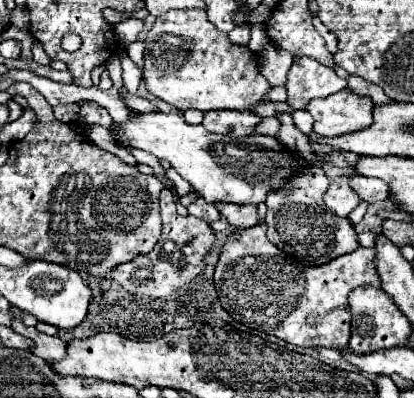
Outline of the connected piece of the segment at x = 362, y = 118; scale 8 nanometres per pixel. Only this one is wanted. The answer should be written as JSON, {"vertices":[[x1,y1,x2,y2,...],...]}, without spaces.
{"vertices":[[342,89,326,99,312,99,306,105,306,111,314,119,314,133,336,137,370,127,372,107,372,99,358,97,348,89]]}

